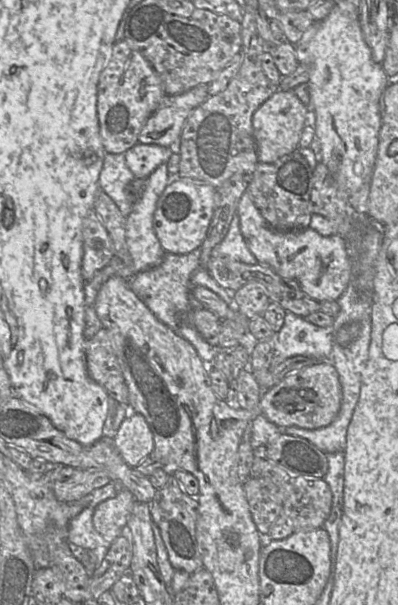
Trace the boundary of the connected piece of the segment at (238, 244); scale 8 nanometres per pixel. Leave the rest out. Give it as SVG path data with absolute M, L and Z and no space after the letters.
M237 214L234 215L224 239L212 250L211 258L233 259L249 265L259 263L243 238Z

